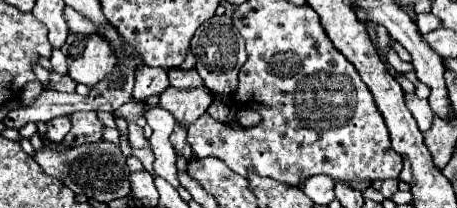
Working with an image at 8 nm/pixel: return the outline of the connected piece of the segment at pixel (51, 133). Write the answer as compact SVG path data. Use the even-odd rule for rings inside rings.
M54 117L54 119L46 121L46 137L50 141L56 141L56 143L62 141L64 135L68 133L68 129L70 129L68 117Z

